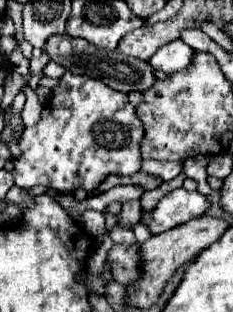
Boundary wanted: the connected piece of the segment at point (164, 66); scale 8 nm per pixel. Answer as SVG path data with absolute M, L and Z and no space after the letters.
M173 40L163 44L151 58L149 64L155 70L161 70L165 74L173 74L177 70L183 70L183 66L189 66L191 58L193 58L195 50L191 46L187 46L183 40Z

